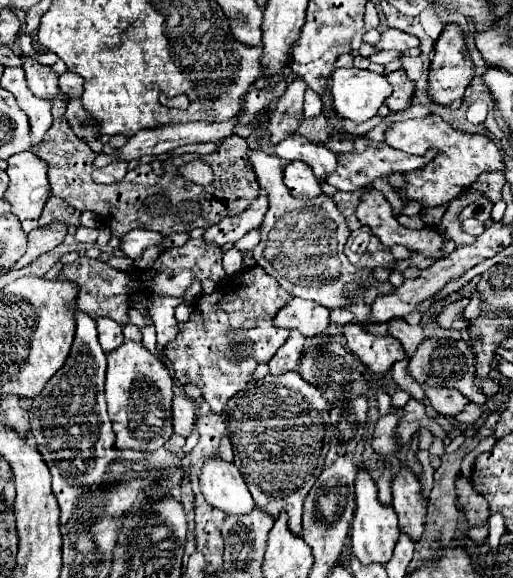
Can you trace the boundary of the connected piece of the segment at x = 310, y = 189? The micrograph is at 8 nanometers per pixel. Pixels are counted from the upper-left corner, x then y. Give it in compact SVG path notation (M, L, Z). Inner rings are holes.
M296 160L284 168L284 184L294 198L316 198L322 194L320 182L312 174L312 168Z

